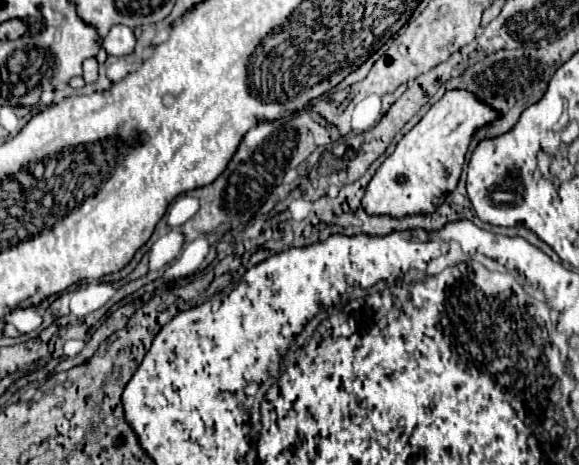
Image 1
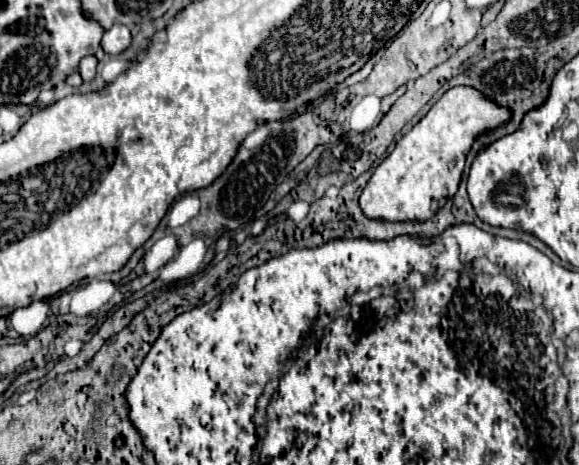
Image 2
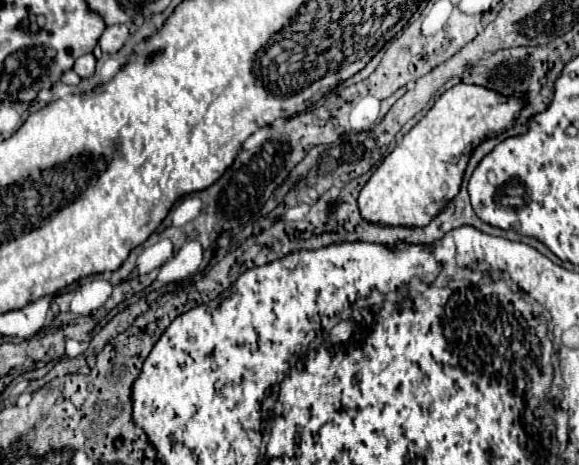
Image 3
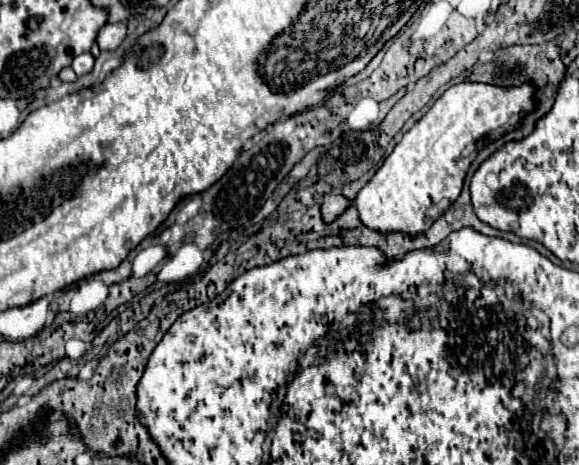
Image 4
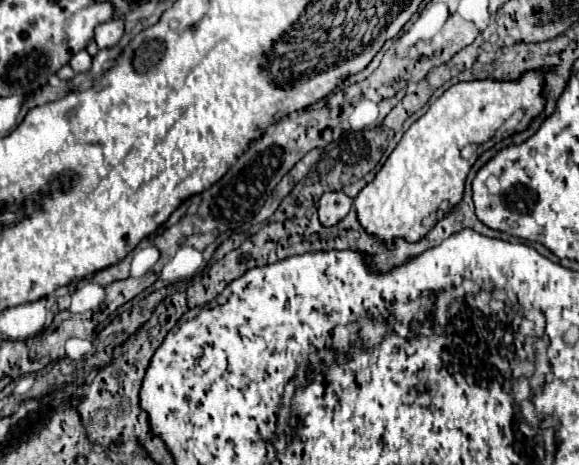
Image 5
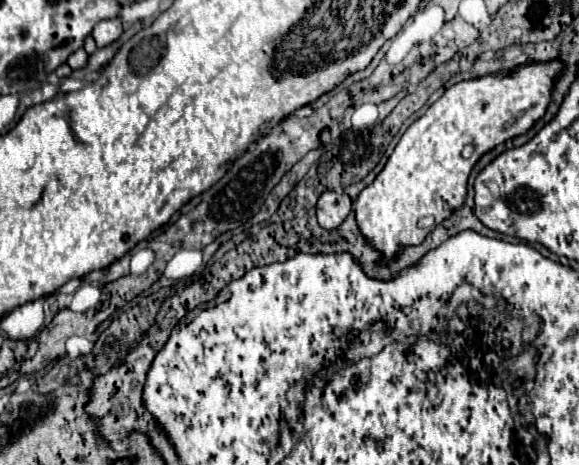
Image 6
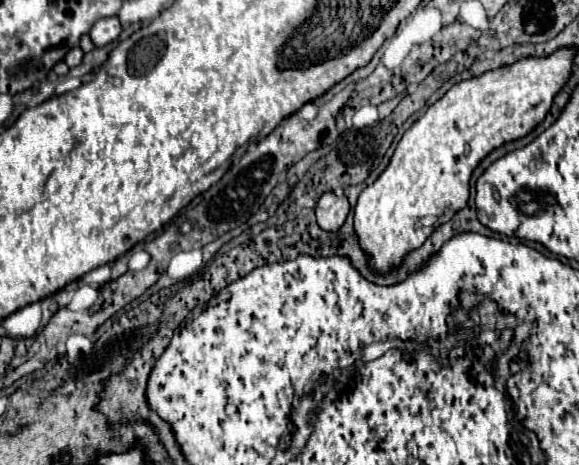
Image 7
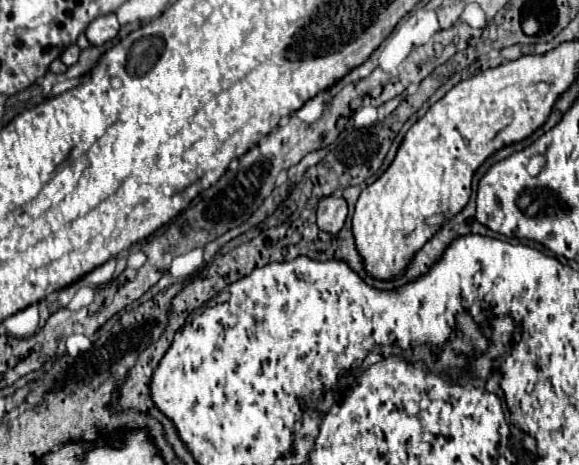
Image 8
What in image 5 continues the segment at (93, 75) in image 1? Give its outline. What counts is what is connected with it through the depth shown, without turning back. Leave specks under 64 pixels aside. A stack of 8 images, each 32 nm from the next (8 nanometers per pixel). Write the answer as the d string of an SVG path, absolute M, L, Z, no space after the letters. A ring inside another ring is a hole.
M84 50L84 52L78 52L76 56L72 56L72 60L70 60L68 64L70 64L70 68L72 68L74 72L86 72L86 70L90 68L90 64L92 64L92 58L90 58L90 54Z

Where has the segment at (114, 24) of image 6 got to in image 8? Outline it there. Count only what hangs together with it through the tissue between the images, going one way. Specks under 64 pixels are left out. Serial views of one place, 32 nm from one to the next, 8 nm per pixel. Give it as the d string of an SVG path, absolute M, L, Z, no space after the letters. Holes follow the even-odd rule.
M114 14L98 16L98 18L92 20L92 24L86 28L86 38L88 38L92 44L100 46L100 44L108 42L110 38L114 38L114 36L118 34L118 28L120 28L120 24L118 24L118 20L116 20Z

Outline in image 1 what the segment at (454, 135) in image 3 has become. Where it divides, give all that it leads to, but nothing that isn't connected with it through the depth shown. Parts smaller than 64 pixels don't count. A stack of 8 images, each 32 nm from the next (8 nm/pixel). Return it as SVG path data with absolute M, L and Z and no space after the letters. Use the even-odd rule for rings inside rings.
M464 88L448 90L380 164L362 196L362 208L370 216L428 216L434 208L434 198L440 200L456 190L472 136L476 128L488 124L492 116L496 116L496 112L492 112L484 100L476 100L472 92L464 92Z

